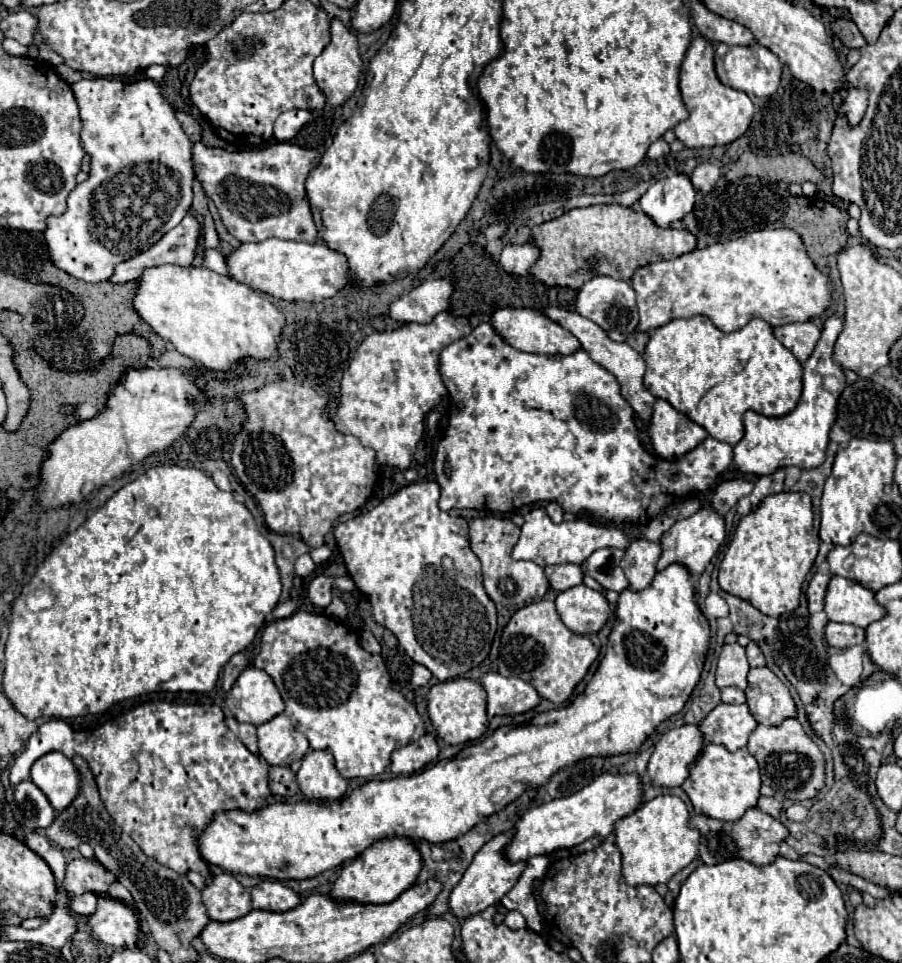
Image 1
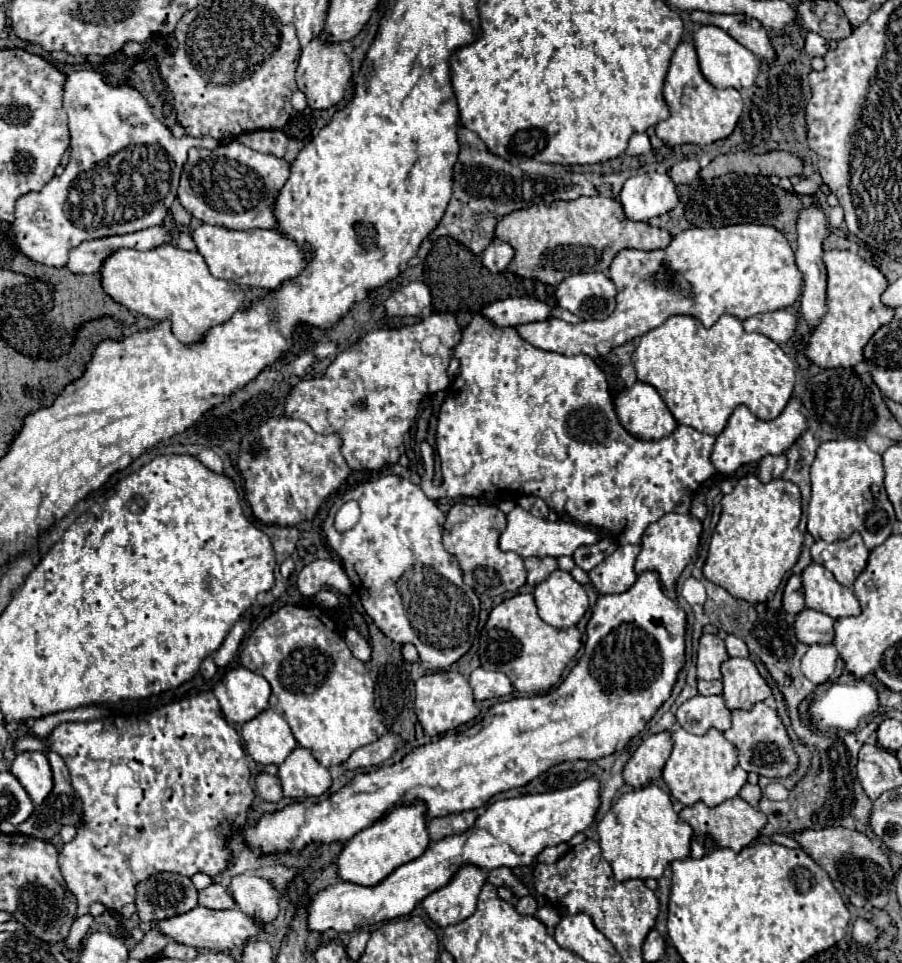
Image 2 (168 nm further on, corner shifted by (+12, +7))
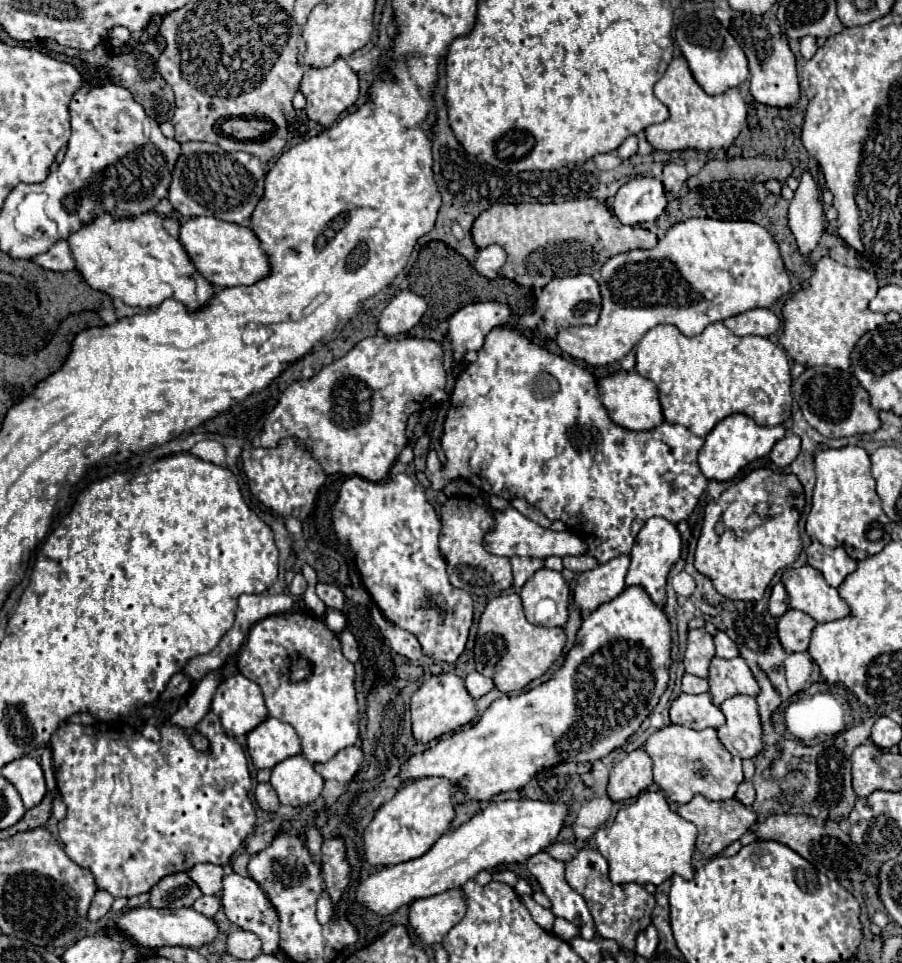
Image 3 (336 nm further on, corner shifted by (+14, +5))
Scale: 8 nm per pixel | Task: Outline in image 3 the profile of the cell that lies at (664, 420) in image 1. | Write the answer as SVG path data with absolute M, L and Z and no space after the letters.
M626 370L612 372L598 380L598 390L610 420L622 428L652 430L664 422L660 400L658 400L658 388L648 378L640 376L638 372L626 372Z

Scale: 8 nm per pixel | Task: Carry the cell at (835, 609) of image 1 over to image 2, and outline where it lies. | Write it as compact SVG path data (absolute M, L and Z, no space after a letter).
M810 564L804 568L802 584L806 594L806 608L824 612L832 618L858 616L862 612L854 592L842 586L834 574L820 564Z

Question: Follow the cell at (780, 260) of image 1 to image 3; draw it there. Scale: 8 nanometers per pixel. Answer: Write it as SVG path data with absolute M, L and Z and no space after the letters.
M688 218L684 222L678 222L674 226L670 226L664 234L664 238L658 240L658 244L652 248L652 250L628 250L628 252L622 252L622 254L616 254L612 256L602 268L600 268L600 278L598 278L598 286L600 286L600 294L602 294L602 310L600 310L600 318L594 326L582 326L574 332L574 328L564 328L558 332L558 338L556 338L556 344L562 352L570 354L572 358L576 360L584 360L586 364L590 366L606 366L606 364L614 364L618 362L620 358L624 358L638 342L640 338L654 326L658 324L672 324L676 326L684 336L696 336L700 334L708 324L712 322L720 322L720 320L726 320L728 316L734 316L734 314L740 314L740 312L746 312L746 310L752 310L752 308L770 308L780 296L784 296L788 290L790 290L790 278L788 278L788 272L784 268L784 262L780 258L780 252L778 252L778 244L774 242L774 238L770 236L770 232L756 224L756 222L746 222L746 220L714 220L714 218Z

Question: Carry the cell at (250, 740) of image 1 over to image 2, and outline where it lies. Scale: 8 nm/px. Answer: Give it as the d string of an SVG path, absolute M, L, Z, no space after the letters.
M260 772L256 776L256 792L266 802L278 802L282 798L280 778L278 776L272 776L268 772Z

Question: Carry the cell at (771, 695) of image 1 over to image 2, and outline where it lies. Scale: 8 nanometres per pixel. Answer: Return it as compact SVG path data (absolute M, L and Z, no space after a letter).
M728 658L722 664L722 676L722 696L730 710L752 710L754 704L772 696L770 686L750 658Z

